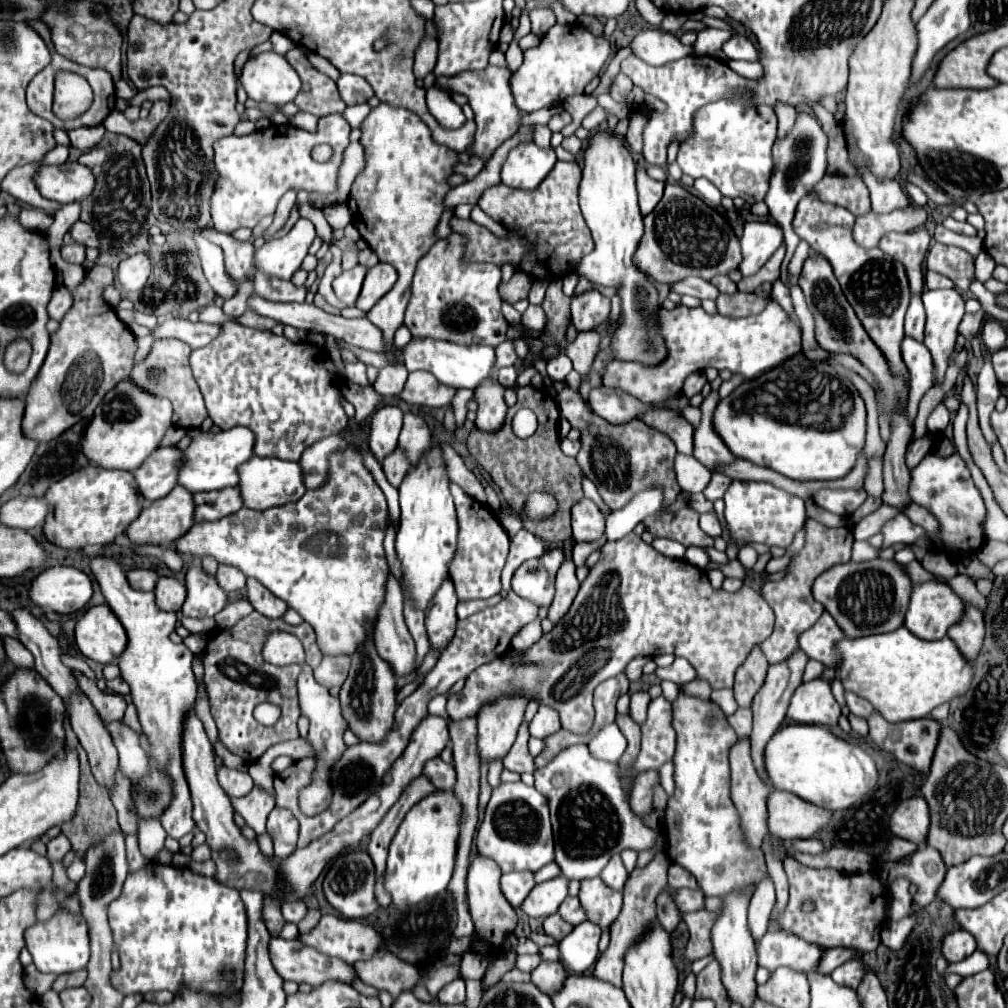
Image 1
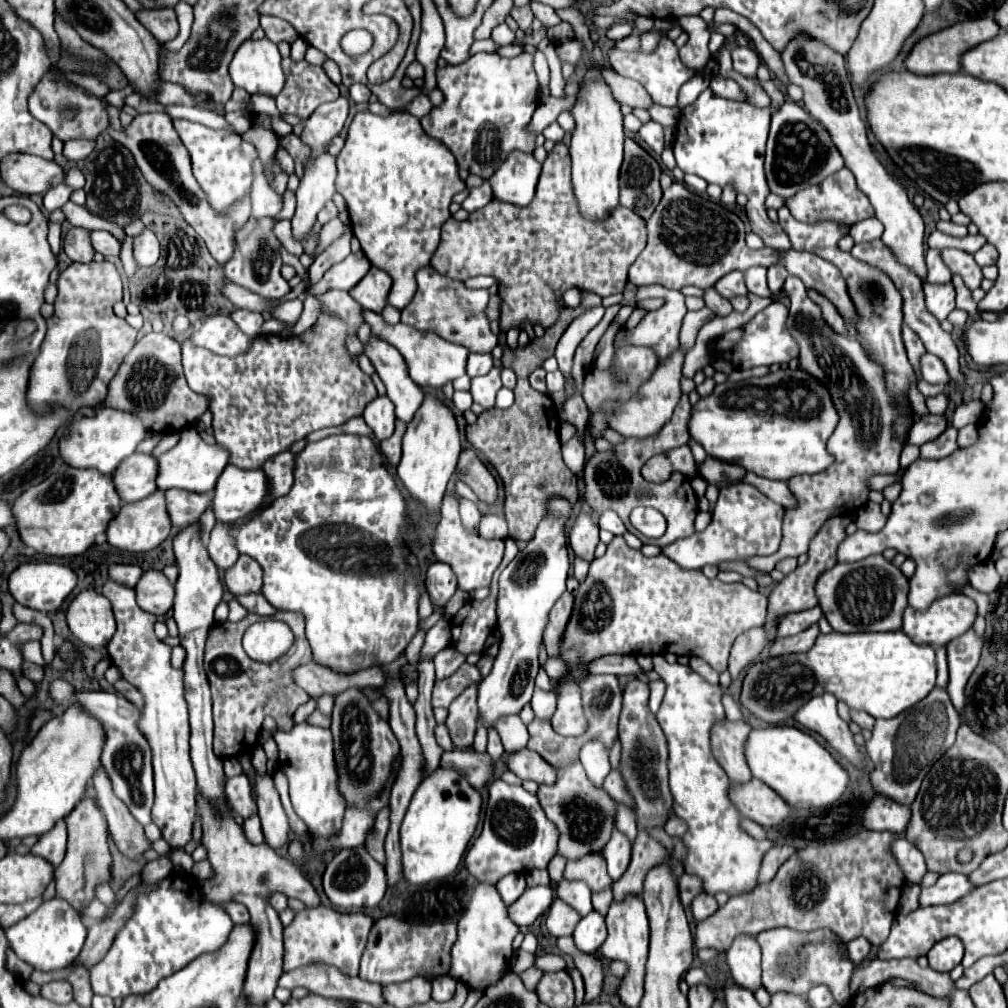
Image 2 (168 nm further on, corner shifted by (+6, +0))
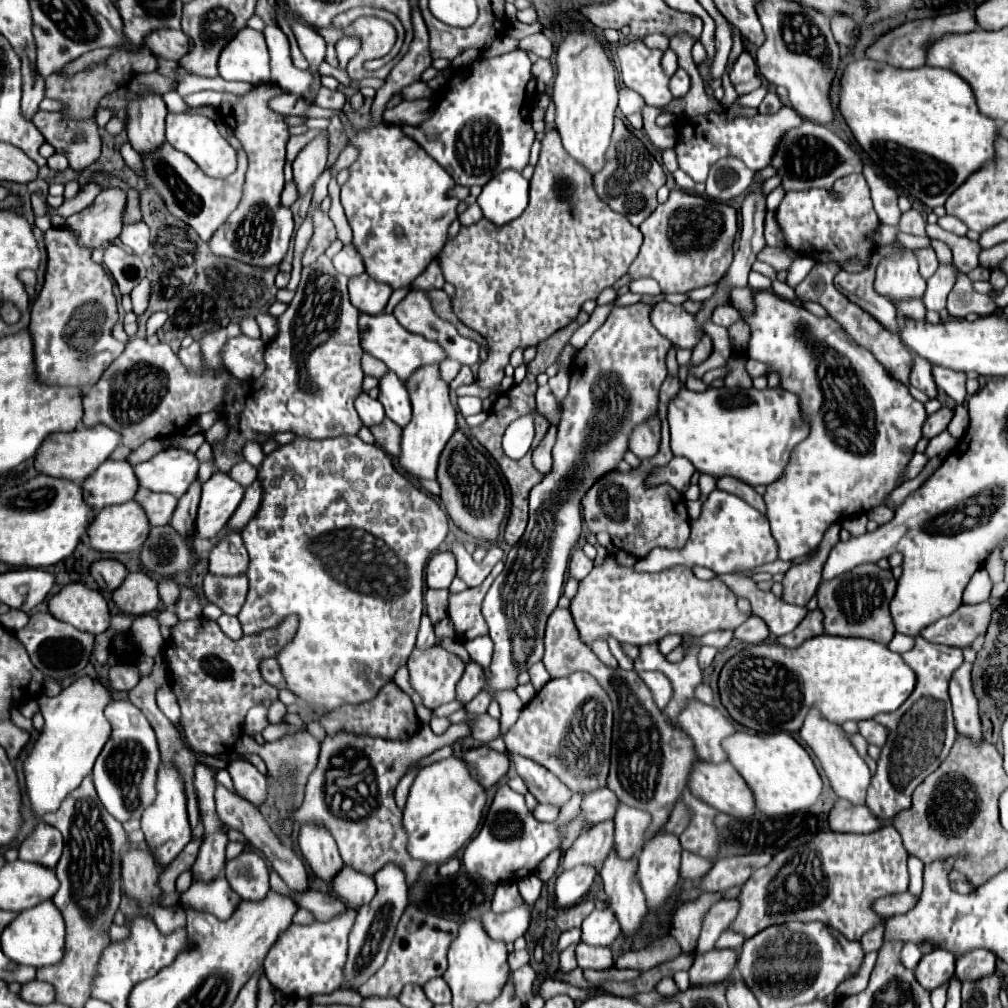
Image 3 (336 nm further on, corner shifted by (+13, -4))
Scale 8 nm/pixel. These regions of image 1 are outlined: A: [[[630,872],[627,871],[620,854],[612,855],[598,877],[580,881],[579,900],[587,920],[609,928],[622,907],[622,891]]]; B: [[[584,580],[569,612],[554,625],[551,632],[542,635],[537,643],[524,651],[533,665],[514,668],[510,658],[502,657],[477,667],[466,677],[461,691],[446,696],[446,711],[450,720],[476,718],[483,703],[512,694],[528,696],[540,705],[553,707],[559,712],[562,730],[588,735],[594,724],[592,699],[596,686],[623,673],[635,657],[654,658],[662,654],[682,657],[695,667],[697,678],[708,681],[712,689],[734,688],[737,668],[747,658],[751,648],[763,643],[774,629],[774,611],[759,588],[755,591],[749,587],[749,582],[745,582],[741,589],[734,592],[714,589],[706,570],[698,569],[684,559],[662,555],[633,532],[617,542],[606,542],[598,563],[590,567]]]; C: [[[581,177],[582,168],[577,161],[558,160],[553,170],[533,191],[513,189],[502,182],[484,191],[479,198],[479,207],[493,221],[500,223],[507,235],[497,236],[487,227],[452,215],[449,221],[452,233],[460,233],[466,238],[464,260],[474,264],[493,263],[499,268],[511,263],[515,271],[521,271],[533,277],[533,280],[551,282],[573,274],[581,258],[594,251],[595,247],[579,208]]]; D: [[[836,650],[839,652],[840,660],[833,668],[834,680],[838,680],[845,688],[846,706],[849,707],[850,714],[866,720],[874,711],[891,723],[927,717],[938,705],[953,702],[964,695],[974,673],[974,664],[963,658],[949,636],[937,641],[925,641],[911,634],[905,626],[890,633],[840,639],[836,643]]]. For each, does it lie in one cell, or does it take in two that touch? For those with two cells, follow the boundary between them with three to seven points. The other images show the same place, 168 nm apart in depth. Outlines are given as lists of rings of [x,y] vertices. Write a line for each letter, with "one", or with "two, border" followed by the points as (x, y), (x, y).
A: two, border (600, 876), (606, 884), (621, 892)
B: one
C: one
D: two, border (846, 692), (854, 692), (864, 698), (874, 710)

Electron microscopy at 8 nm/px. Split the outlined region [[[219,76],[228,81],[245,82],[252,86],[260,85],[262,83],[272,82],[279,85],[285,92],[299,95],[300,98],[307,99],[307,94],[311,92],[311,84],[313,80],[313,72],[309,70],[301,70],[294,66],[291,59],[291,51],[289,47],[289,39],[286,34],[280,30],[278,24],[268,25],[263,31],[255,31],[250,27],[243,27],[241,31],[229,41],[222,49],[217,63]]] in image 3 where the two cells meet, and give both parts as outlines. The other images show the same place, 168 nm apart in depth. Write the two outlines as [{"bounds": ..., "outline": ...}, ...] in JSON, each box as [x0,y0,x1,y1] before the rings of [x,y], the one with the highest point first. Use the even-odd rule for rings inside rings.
[{"bounds":[263,24,313,99],"outline":[[[278,24],[266,26],[263,35],[269,49],[270,82],[279,85],[285,92],[307,99],[307,94],[311,92],[313,72],[294,66],[289,39]]]},{"bounds":[217,27,270,86],"outline":[[[243,27],[222,49],[217,63],[219,76],[252,86],[270,82],[270,58],[263,31]]]}]

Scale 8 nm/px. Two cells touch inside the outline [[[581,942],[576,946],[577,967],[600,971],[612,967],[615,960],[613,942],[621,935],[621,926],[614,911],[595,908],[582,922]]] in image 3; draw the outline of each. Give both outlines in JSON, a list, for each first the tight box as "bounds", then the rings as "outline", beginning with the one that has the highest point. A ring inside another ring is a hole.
[{"bounds":[581,908,621,946],"outline":[[[595,908],[582,922],[581,942],[589,946],[613,946],[613,942],[621,935],[621,926],[615,918],[614,911]]]},{"bounds":[575,942,615,970],"outline":[[[579,942],[575,950],[577,967],[580,970],[605,970],[615,962],[614,951],[609,946],[589,946],[587,943]]]}]

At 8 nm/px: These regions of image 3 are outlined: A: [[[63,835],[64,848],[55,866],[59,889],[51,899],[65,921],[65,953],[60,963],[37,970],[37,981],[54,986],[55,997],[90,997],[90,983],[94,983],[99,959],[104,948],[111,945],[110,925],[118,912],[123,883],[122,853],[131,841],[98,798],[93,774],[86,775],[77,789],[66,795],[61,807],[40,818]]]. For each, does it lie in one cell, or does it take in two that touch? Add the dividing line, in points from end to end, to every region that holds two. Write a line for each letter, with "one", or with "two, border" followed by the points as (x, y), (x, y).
A: one

